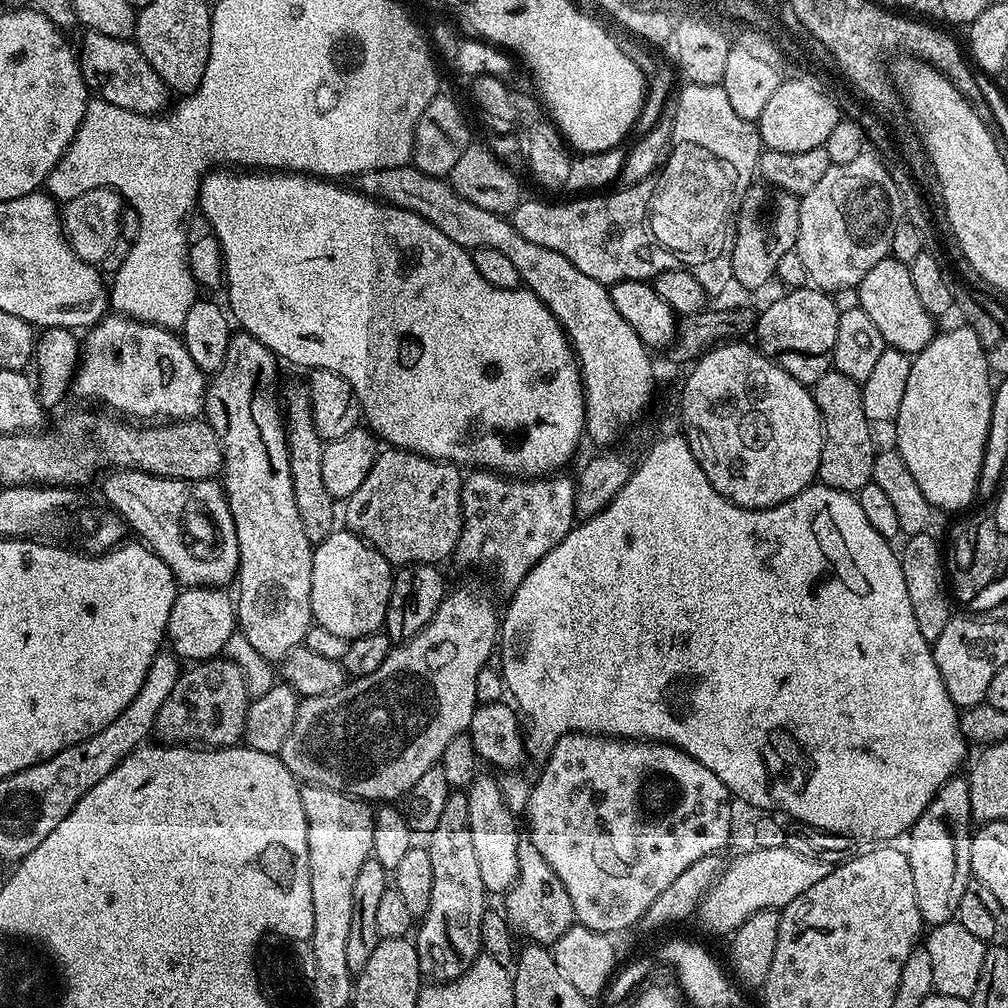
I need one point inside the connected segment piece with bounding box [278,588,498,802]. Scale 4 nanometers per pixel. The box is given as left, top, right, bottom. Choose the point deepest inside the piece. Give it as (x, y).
(372, 738)

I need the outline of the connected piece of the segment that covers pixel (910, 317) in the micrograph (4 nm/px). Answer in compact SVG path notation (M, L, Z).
M889 258L878 262L866 278L858 285L860 296L859 308L866 314L870 314L874 326L878 326L878 334L882 334L885 345L897 348L909 354L915 354L923 350L937 335L934 318L918 302L918 293L914 290L914 282L910 282L910 270L908 265L901 260Z

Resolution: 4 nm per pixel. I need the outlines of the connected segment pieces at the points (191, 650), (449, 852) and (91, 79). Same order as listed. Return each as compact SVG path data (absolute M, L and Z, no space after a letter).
M193 585L177 593L167 622L166 638L171 651L179 659L203 662L215 659L225 649L237 627L235 601L225 592L218 586Z
M449 791L446 806L442 809L441 820L434 830L427 833L426 847L430 854L430 870L434 873L434 887L430 890L430 906L419 921L414 932L414 943L418 950L421 973L429 981L447 982L458 979L461 974L481 955L480 935L482 934L482 914L486 911L486 893L482 886L482 874L476 861L474 841L470 834L470 810L468 798L463 791Z
M85 31L83 35L84 41L81 42L80 48L78 44L80 73L84 75L89 89L99 99L110 102L122 110L130 110L143 116L163 113L169 107L168 84L162 82L162 78L154 70L154 66L150 66L150 62L146 62L146 58L137 44L132 40L119 40L97 32Z

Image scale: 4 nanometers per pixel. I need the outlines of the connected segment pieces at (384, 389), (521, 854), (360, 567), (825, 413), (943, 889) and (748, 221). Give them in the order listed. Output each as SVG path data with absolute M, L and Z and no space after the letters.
M212 170L200 181L199 211L204 211L204 216L208 219L209 226L212 227L209 228L211 235L218 238L218 242L224 251L224 282L226 293L228 292L226 308L230 313L231 319L237 325L240 323L239 327L243 331L250 333L254 338L258 338L258 342L265 344L281 361L289 360L290 363L304 368L303 370L325 368L326 370L334 370L338 374L342 374L342 378L346 378L346 382L350 382L350 386L358 398L363 423L385 445L394 448L405 448L407 452L417 452L420 456L428 456L432 460L447 462L457 466L469 464L467 467L472 470L498 472L513 478L539 478L567 469L564 467L571 462L572 455L575 454L576 447L580 444L580 435L583 437L586 432L584 383L580 380L580 365L576 362L576 354L573 352L571 344L568 343L567 334L564 333L562 326L554 318L554 314L550 314L547 306L533 292L529 292L523 286L519 288L499 288L498 286L492 286L490 282L486 282L486 278L482 278L482 274L478 274L478 266L474 266L471 251L458 246L458 242L450 242L450 238L446 238L446 234L442 234L442 230L438 230L430 222L426 222L426 218L422 218L410 210L402 210L389 204L383 204L381 200L372 200L369 196L362 195L355 187L343 188L340 184L343 183L333 182L328 178L313 178L308 174L289 172L287 170Z
M521 839L518 846L518 862L520 870L516 885L509 892L503 893L502 911L508 918L508 925L517 937L525 936L525 941L533 944L551 946L570 930L575 921L574 906L570 902L570 894L566 894L566 886L562 886L562 878L550 870L550 862L538 854L531 839Z
M347 530L331 532L324 541L312 549L312 573L310 574L310 602L312 603L312 619L317 625L346 641L354 641L371 632L379 632L384 628L386 610L390 602L392 589L393 565L389 564L378 550L374 550L360 536Z
M830 370L818 378L816 384L811 385L810 391L814 402L820 411L820 421L824 427L824 441L822 442L822 458L816 471L819 483L825 484L839 492L859 493L862 486L872 483L872 467L877 449L872 448L873 425L866 418L866 410L862 410L861 385L854 378L846 378L846 374Z
M957 774L940 787L938 794L929 802L926 810L922 810L918 822L914 822L914 826L906 836L910 874L914 874L914 895L918 898L918 910L922 914L925 925L935 926L956 920L958 902L962 902L962 893L966 891L966 886L974 878L970 866L973 831L974 821L970 810L968 781L963 775Z
M763 182L753 183L742 198L740 212L736 216L732 279L737 285L740 283L744 288L760 288L771 282L780 263L796 247L799 213L800 202L794 194Z

